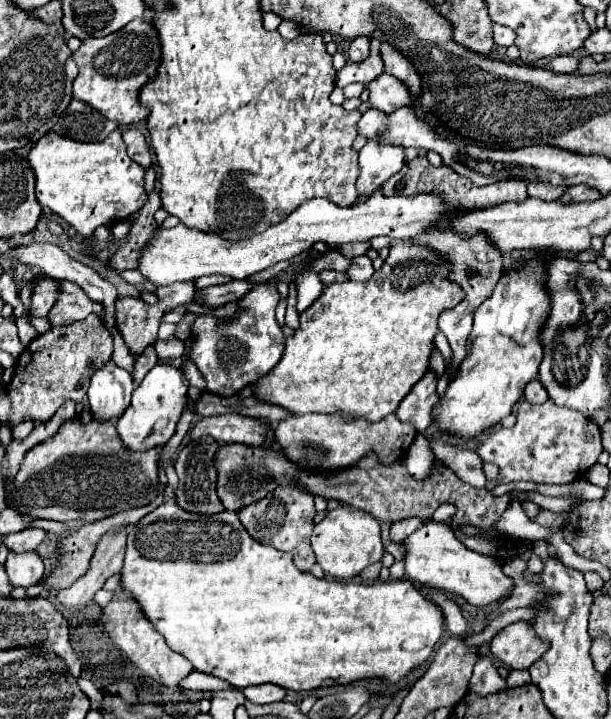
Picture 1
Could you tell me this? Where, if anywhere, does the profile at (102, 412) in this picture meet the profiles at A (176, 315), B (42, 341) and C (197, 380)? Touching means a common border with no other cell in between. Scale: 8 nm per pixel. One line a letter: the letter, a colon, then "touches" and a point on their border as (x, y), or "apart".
A: apart
B: touches (91, 377)
C: apart

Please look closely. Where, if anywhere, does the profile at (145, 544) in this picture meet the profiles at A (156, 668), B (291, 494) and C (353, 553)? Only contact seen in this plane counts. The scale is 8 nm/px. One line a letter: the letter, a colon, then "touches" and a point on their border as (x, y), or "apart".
A: touches (155, 628)
B: touches (269, 545)
C: touches (340, 579)

